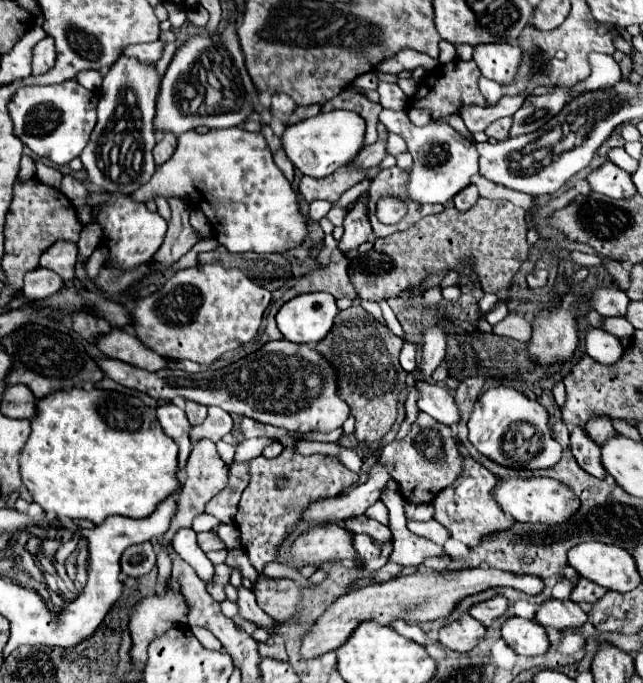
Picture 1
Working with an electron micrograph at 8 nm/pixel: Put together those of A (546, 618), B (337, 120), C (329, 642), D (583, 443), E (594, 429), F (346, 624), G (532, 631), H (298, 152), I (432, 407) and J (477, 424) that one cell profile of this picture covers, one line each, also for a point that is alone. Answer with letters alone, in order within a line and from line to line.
A
B H
C F
D
E
G
I
J

